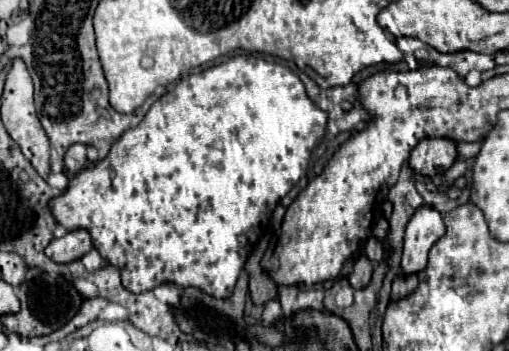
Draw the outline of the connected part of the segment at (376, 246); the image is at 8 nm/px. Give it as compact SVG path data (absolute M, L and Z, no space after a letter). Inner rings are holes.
M367 238L367 242L365 242L365 248L363 248L363 254L373 262L373 264L379 264L379 262L383 262L383 246L381 246L381 242L377 240L377 238Z

